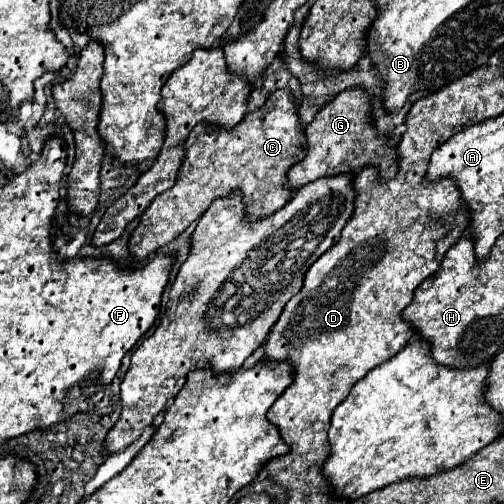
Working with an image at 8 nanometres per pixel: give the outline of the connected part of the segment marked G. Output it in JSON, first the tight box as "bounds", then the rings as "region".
{"bounds":[287,90,397,190],"region":[[[357,90],[341,92],[333,102],[329,102],[311,124],[305,128],[305,158],[293,164],[287,170],[287,190],[297,190],[317,178],[351,174],[355,168],[379,168],[379,182],[387,182],[397,174],[397,150],[389,142],[389,138],[381,136],[367,120],[369,120],[369,98]]]}

